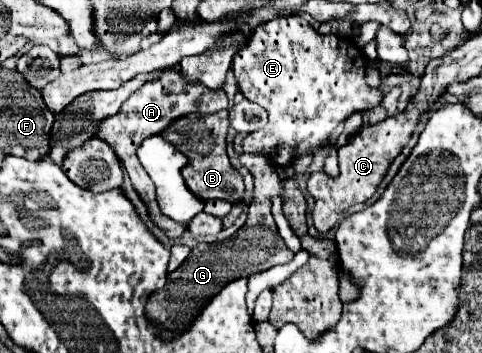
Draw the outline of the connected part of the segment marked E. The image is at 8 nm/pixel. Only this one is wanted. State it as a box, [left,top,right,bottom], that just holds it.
[233,17,381,165]

